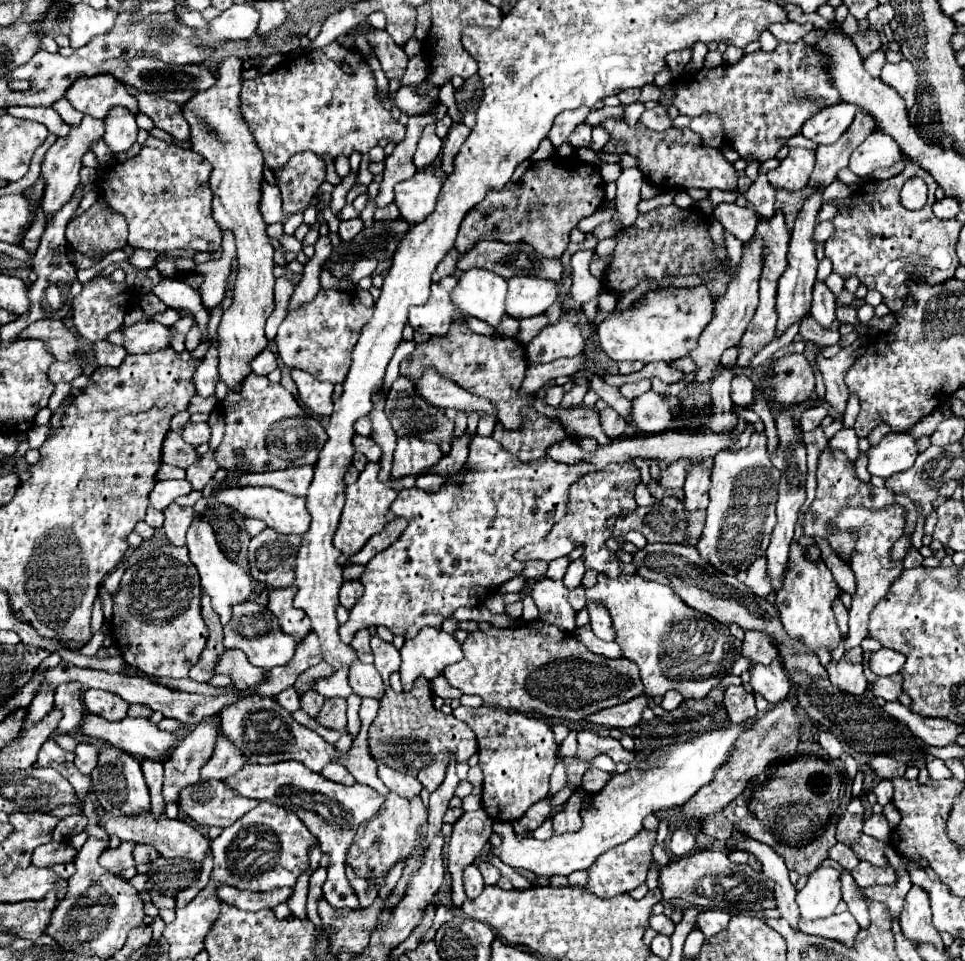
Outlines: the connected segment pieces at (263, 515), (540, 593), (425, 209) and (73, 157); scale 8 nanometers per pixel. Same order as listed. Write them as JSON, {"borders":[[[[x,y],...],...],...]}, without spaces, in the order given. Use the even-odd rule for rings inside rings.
{"borders":[[[[226,487],[216,493],[216,503],[236,509],[244,517],[254,517],[264,521],[270,529],[278,533],[306,533],[310,527],[310,513],[302,497],[290,497],[274,487]]],[[[538,579],[532,585],[530,591],[538,611],[540,611],[540,619],[556,625],[562,631],[572,633],[576,629],[574,625],[574,615],[576,611],[570,607],[568,603],[568,589],[564,587],[564,583],[558,579]]],[[[418,171],[414,177],[400,181],[394,187],[400,217],[410,225],[424,221],[434,211],[440,187],[440,179],[428,171]]],[[[84,117],[82,125],[78,125],[78,129],[72,127],[70,135],[66,139],[56,139],[56,143],[48,149],[44,161],[42,161],[42,179],[46,181],[46,193],[42,199],[42,209],[44,209],[44,217],[52,217],[56,211],[60,211],[70,197],[74,195],[78,183],[80,183],[80,169],[82,169],[82,155],[88,151],[90,143],[98,137],[104,135],[104,121],[102,119],[94,119],[94,117]]]]}

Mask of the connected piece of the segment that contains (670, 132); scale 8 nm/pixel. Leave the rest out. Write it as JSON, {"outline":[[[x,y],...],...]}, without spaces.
{"outline":[[[624,115],[620,117],[608,117],[600,123],[610,133],[610,141],[602,147],[604,153],[630,153],[642,163],[642,173],[648,183],[658,187],[660,191],[670,189],[688,189],[688,187],[700,187],[700,189],[722,189],[722,191],[736,191],[736,171],[732,163],[724,159],[724,155],[718,149],[704,147],[700,142],[700,136],[689,127],[666,129],[666,131],[650,131],[642,123],[636,123],[636,127],[628,127]]]}

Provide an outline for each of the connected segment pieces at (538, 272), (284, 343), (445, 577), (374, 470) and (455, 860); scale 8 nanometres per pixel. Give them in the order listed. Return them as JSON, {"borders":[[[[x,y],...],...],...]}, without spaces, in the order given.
{"borders":[[[[480,241],[470,253],[462,255],[460,261],[458,261],[458,269],[460,271],[468,271],[468,269],[474,269],[474,267],[480,267],[480,269],[486,269],[486,271],[492,271],[504,279],[510,279],[516,275],[526,275],[526,277],[542,277],[542,279],[548,279],[548,281],[554,281],[558,283],[562,279],[562,273],[564,273],[564,267],[562,267],[562,261],[560,259],[548,259],[540,253],[534,251],[534,247],[526,245],[526,243],[518,243],[518,245],[506,245],[506,243],[498,243],[498,241]]],[[[320,289],[310,303],[302,303],[298,309],[290,311],[278,327],[278,355],[290,369],[308,371],[318,381],[344,383],[352,365],[352,349],[372,313],[374,309],[364,307],[352,291]]],[[[474,437],[472,445],[470,445],[470,455],[468,455],[468,461],[466,461],[462,473],[452,475],[452,477],[442,485],[440,491],[436,491],[436,493],[426,493],[426,491],[422,491],[422,489],[418,489],[418,487],[412,487],[412,489],[402,489],[402,491],[398,493],[398,497],[396,497],[396,501],[394,501],[394,505],[392,505],[392,513],[398,515],[398,517],[408,519],[410,525],[406,527],[404,535],[402,535],[390,549],[378,553],[378,555],[366,565],[366,571],[364,571],[364,575],[360,577],[362,585],[366,587],[366,591],[364,591],[362,599],[350,609],[350,619],[348,619],[344,625],[340,625],[340,631],[338,631],[338,633],[340,633],[340,641],[346,643],[346,645],[350,645],[356,631],[366,629],[366,627],[378,627],[378,625],[388,627],[394,635],[402,635],[404,639],[412,639],[412,637],[418,635],[418,631],[420,631],[422,627],[436,627],[436,629],[440,629],[440,627],[442,627],[442,621],[444,621],[444,619],[450,619],[458,607],[476,607],[476,605],[484,603],[484,601],[488,599],[488,595],[494,593],[504,581],[508,581],[508,579],[512,579],[512,577],[516,577],[516,575],[522,573],[522,569],[524,569],[526,563],[514,561],[514,553],[516,553],[520,547],[528,545],[528,543],[536,543],[536,541],[546,539],[546,535],[550,533],[550,529],[554,527],[554,523],[566,513],[566,497],[568,497],[570,485],[572,485],[578,477],[582,477],[582,475],[586,475],[586,473],[590,473],[590,465],[570,467],[570,465],[562,465],[562,463],[558,463],[558,461],[552,461],[550,457],[542,457],[542,459],[532,461],[530,465],[526,465],[526,463],[518,461],[518,457],[506,453],[506,451],[502,449],[502,445],[500,445],[498,441],[494,441],[492,437],[484,437],[484,439],[476,439],[476,437]]],[[[368,463],[366,469],[360,473],[360,479],[344,489],[346,505],[340,517],[338,531],[334,535],[334,547],[340,549],[340,553],[344,555],[340,557],[340,565],[344,565],[348,557],[356,555],[372,535],[380,533],[386,527],[386,523],[394,519],[394,515],[390,515],[390,505],[396,497],[396,491],[378,481],[378,471],[380,471],[380,463]]],[[[484,809],[474,813],[464,813],[460,821],[454,823],[448,845],[448,871],[452,875],[452,905],[462,907],[466,901],[462,873],[480,855],[484,845],[492,835],[492,819]]]]}

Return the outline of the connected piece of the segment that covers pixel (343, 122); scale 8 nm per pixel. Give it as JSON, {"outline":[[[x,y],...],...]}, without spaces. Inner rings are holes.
{"outline":[[[336,41],[320,47],[318,51],[312,51],[308,55],[302,55],[298,59],[286,59],[278,69],[244,81],[240,91],[240,107],[242,115],[258,141],[258,147],[264,153],[264,163],[274,171],[300,151],[312,151],[316,155],[346,155],[350,157],[354,151],[368,153],[374,145],[378,145],[380,139],[390,139],[392,143],[400,143],[406,129],[398,121],[392,119],[390,111],[382,107],[382,103],[376,99],[376,79],[366,63],[366,59],[360,53],[352,53],[342,49]],[[346,61],[348,65],[354,65],[354,77],[342,73],[340,65]]]}

